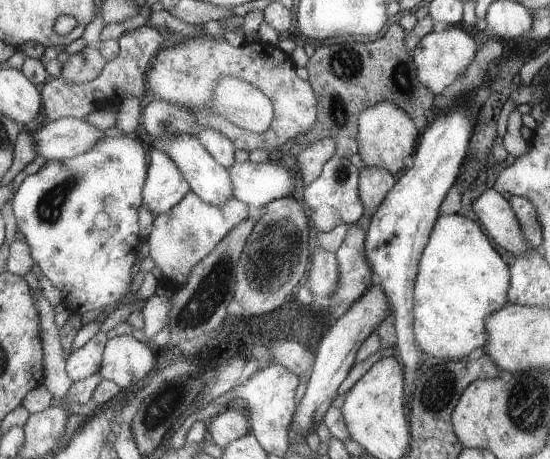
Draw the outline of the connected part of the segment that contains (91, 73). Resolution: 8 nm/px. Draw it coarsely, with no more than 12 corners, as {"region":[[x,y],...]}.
{"region":[[84,47],[64,65],[62,79],[86,83],[100,77],[110,61]]}

